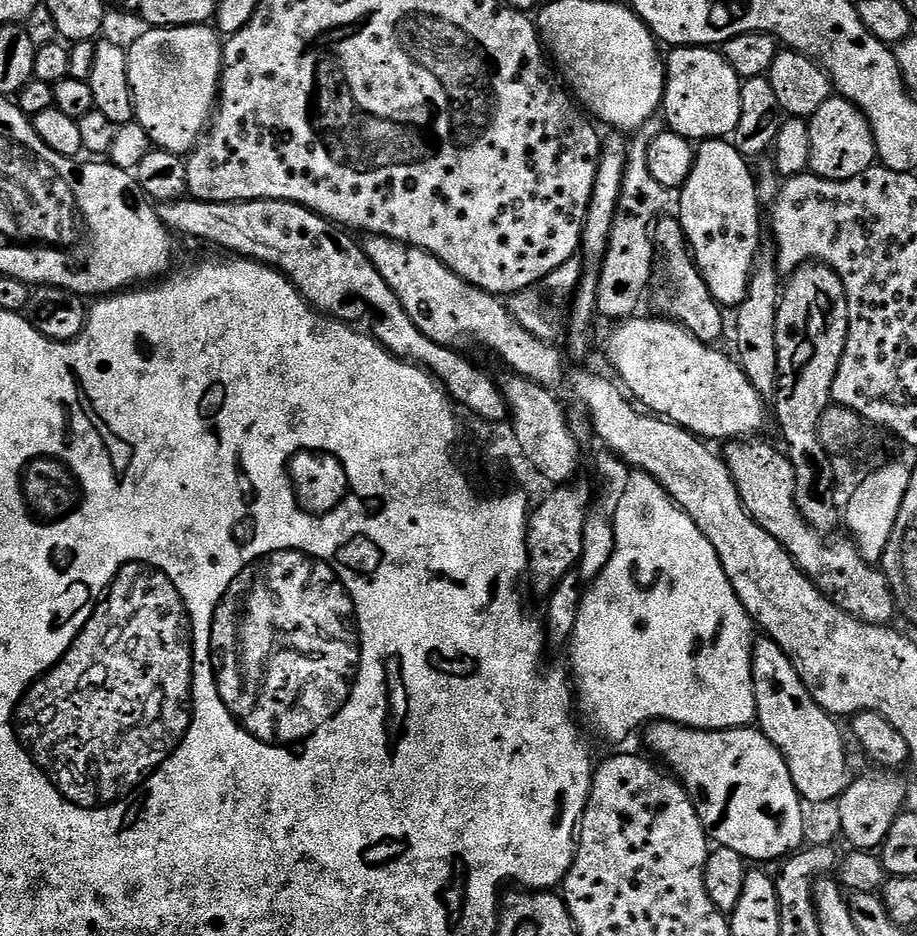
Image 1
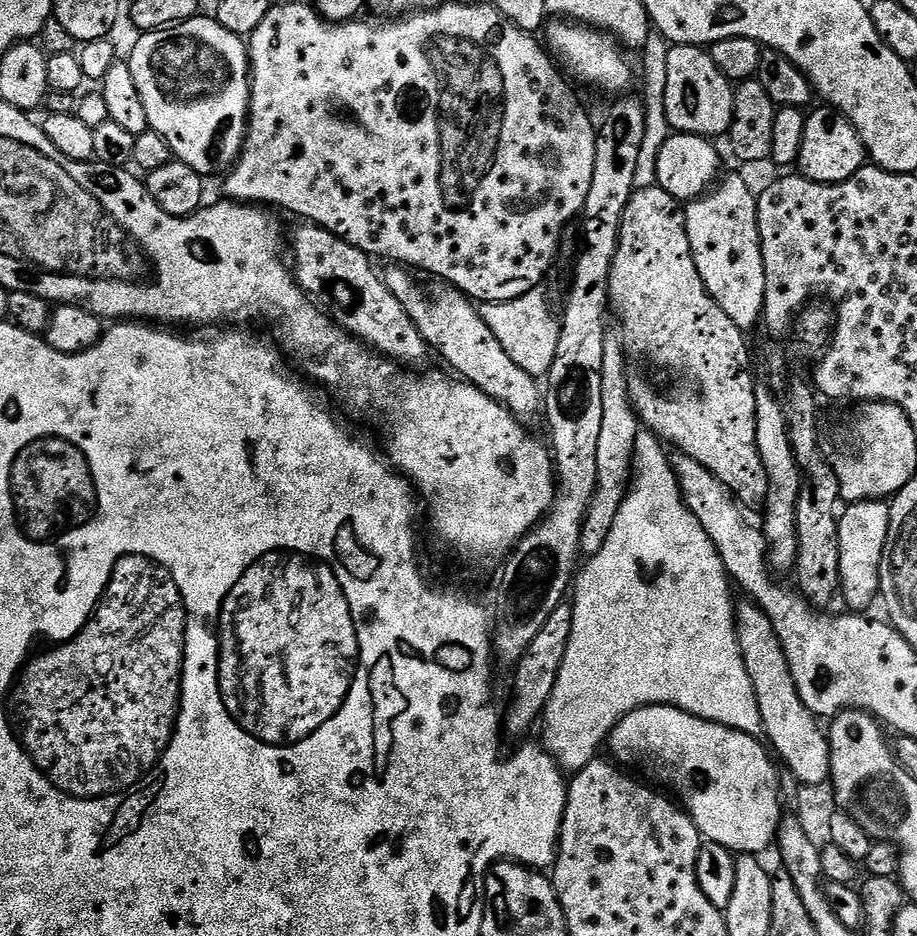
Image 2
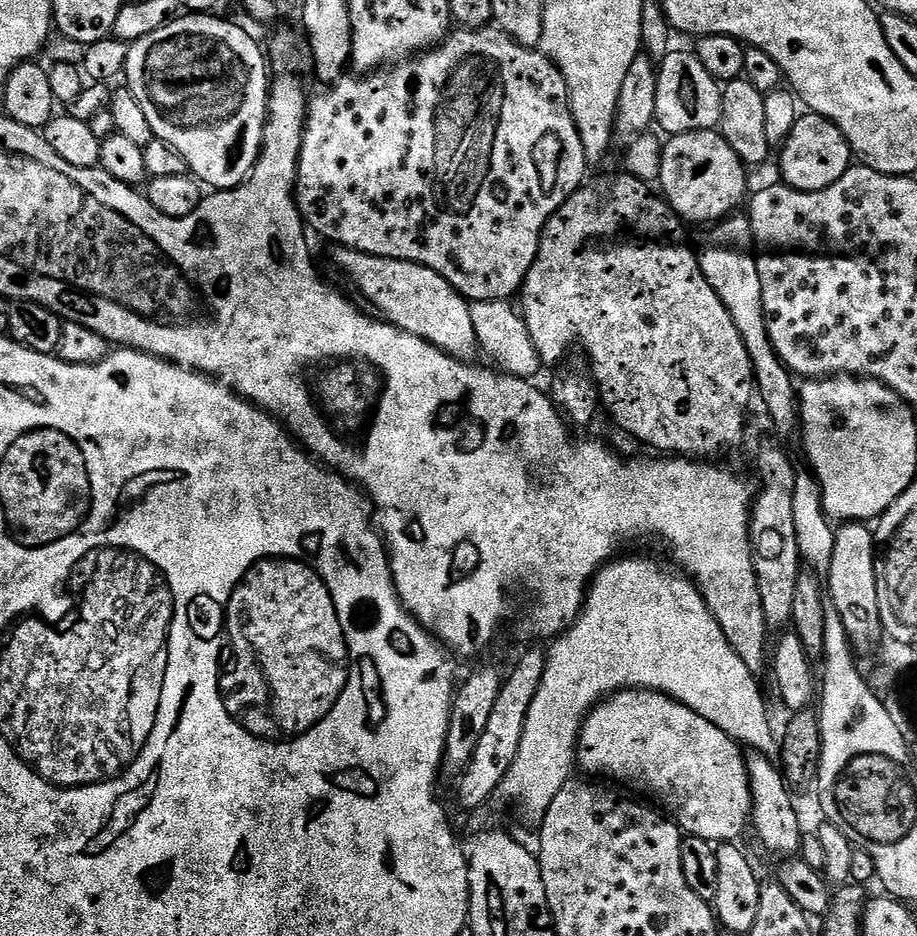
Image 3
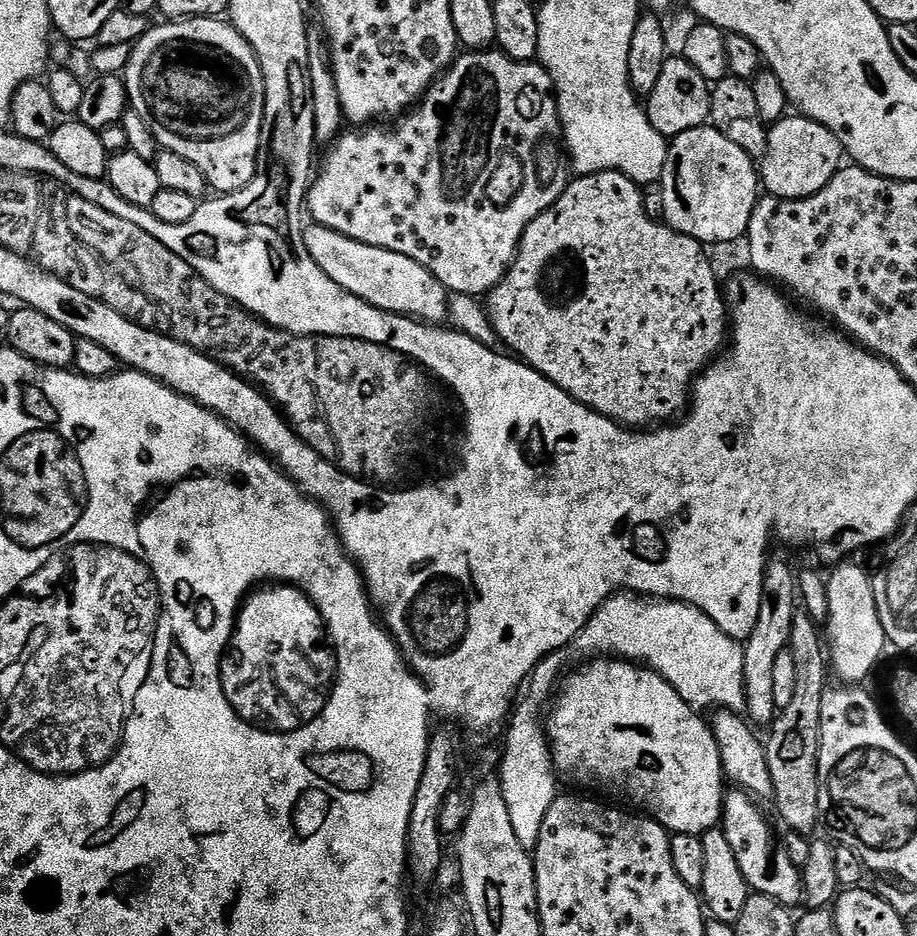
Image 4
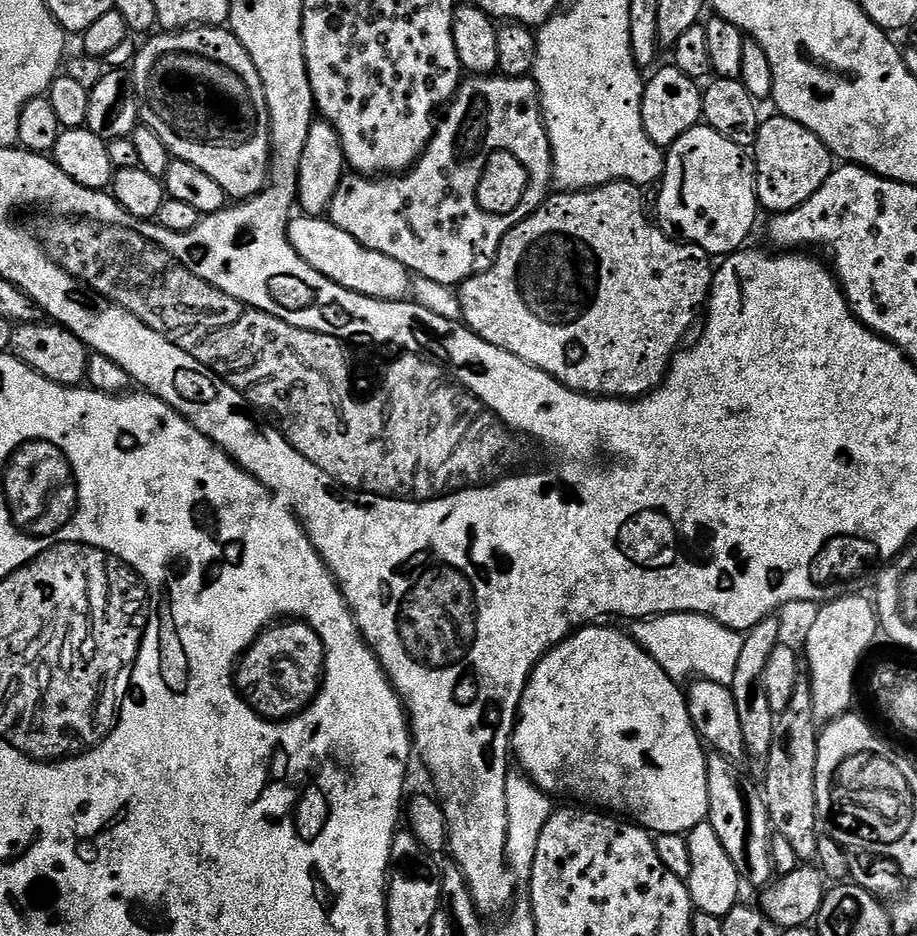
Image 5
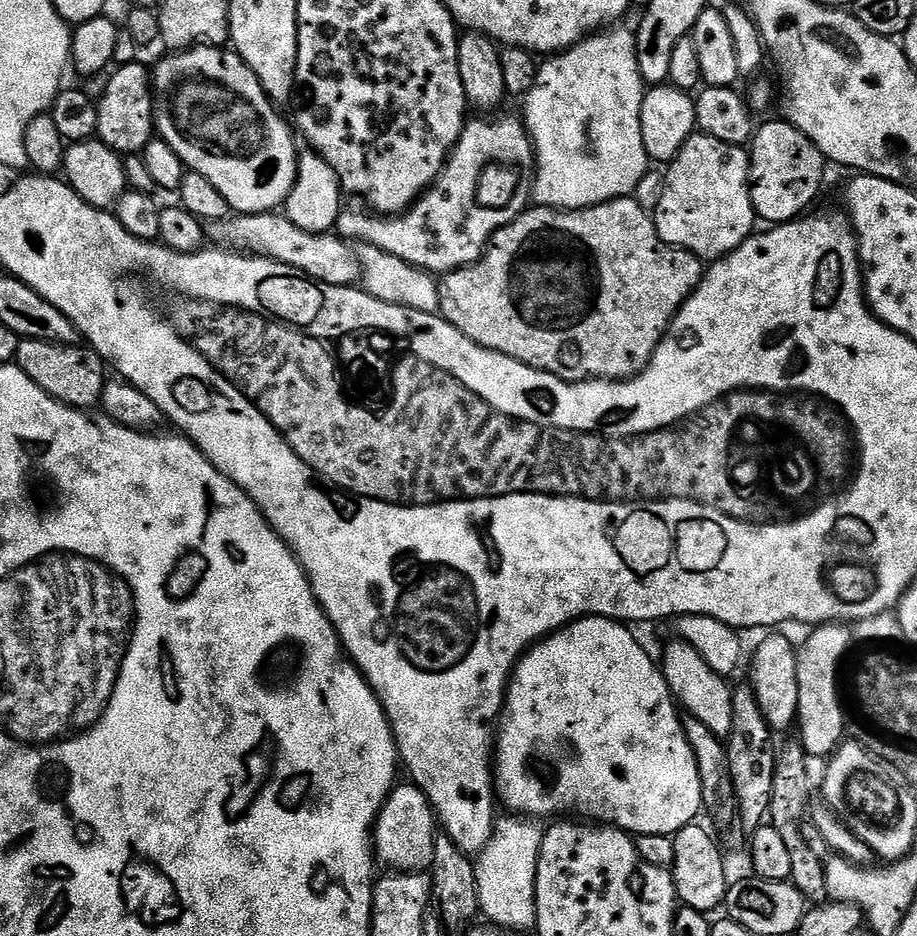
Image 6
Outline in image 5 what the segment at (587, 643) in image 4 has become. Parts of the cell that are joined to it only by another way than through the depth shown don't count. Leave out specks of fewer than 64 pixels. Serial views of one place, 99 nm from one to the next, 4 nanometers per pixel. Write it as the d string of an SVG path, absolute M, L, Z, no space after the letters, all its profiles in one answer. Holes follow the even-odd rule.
M671 612L665 616L653 616L633 623L631 635L666 670L671 680L688 682L693 678L731 685L738 657L742 654L744 636L732 628L722 626L711 616L700 616L696 612Z

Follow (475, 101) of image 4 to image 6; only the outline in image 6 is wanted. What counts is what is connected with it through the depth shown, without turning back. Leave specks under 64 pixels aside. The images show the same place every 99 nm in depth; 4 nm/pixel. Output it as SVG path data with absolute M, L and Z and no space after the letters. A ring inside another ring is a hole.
M492 114L489 120L472 120L469 119L464 125L462 134L458 138L458 142L452 147L452 152L448 155L448 161L444 164L443 170L436 181L420 195L420 199L416 201L412 207L400 213L399 216L382 216L379 214L370 214L369 209L360 202L345 203L338 214L338 222L335 231L339 233L345 241L359 242L361 244L369 244L370 246L378 246L378 250L382 250L386 254L394 254L398 258L402 258L408 264L413 264L415 268L420 268L423 272L431 272L433 274L447 274L458 270L459 268L468 268L472 264L477 264L484 256L484 249L488 247L490 238L501 228L510 222L517 220L520 215L529 207L530 193L532 190L532 180L536 177L536 152L532 149L532 140L528 136L528 129L524 127L523 119L519 115L516 116L496 116L500 114Z

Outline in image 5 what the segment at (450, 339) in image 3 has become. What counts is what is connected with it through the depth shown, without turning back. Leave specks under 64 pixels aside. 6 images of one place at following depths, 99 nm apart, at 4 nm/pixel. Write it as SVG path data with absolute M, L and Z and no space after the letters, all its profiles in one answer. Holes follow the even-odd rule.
M293 215L288 222L290 246L298 250L302 262L314 266L318 274L333 280L351 292L363 296L372 296L375 300L408 300L414 288L414 280L408 269L402 267L397 260L386 254L378 254L378 250L366 250L346 230L338 230L331 220L319 216Z

